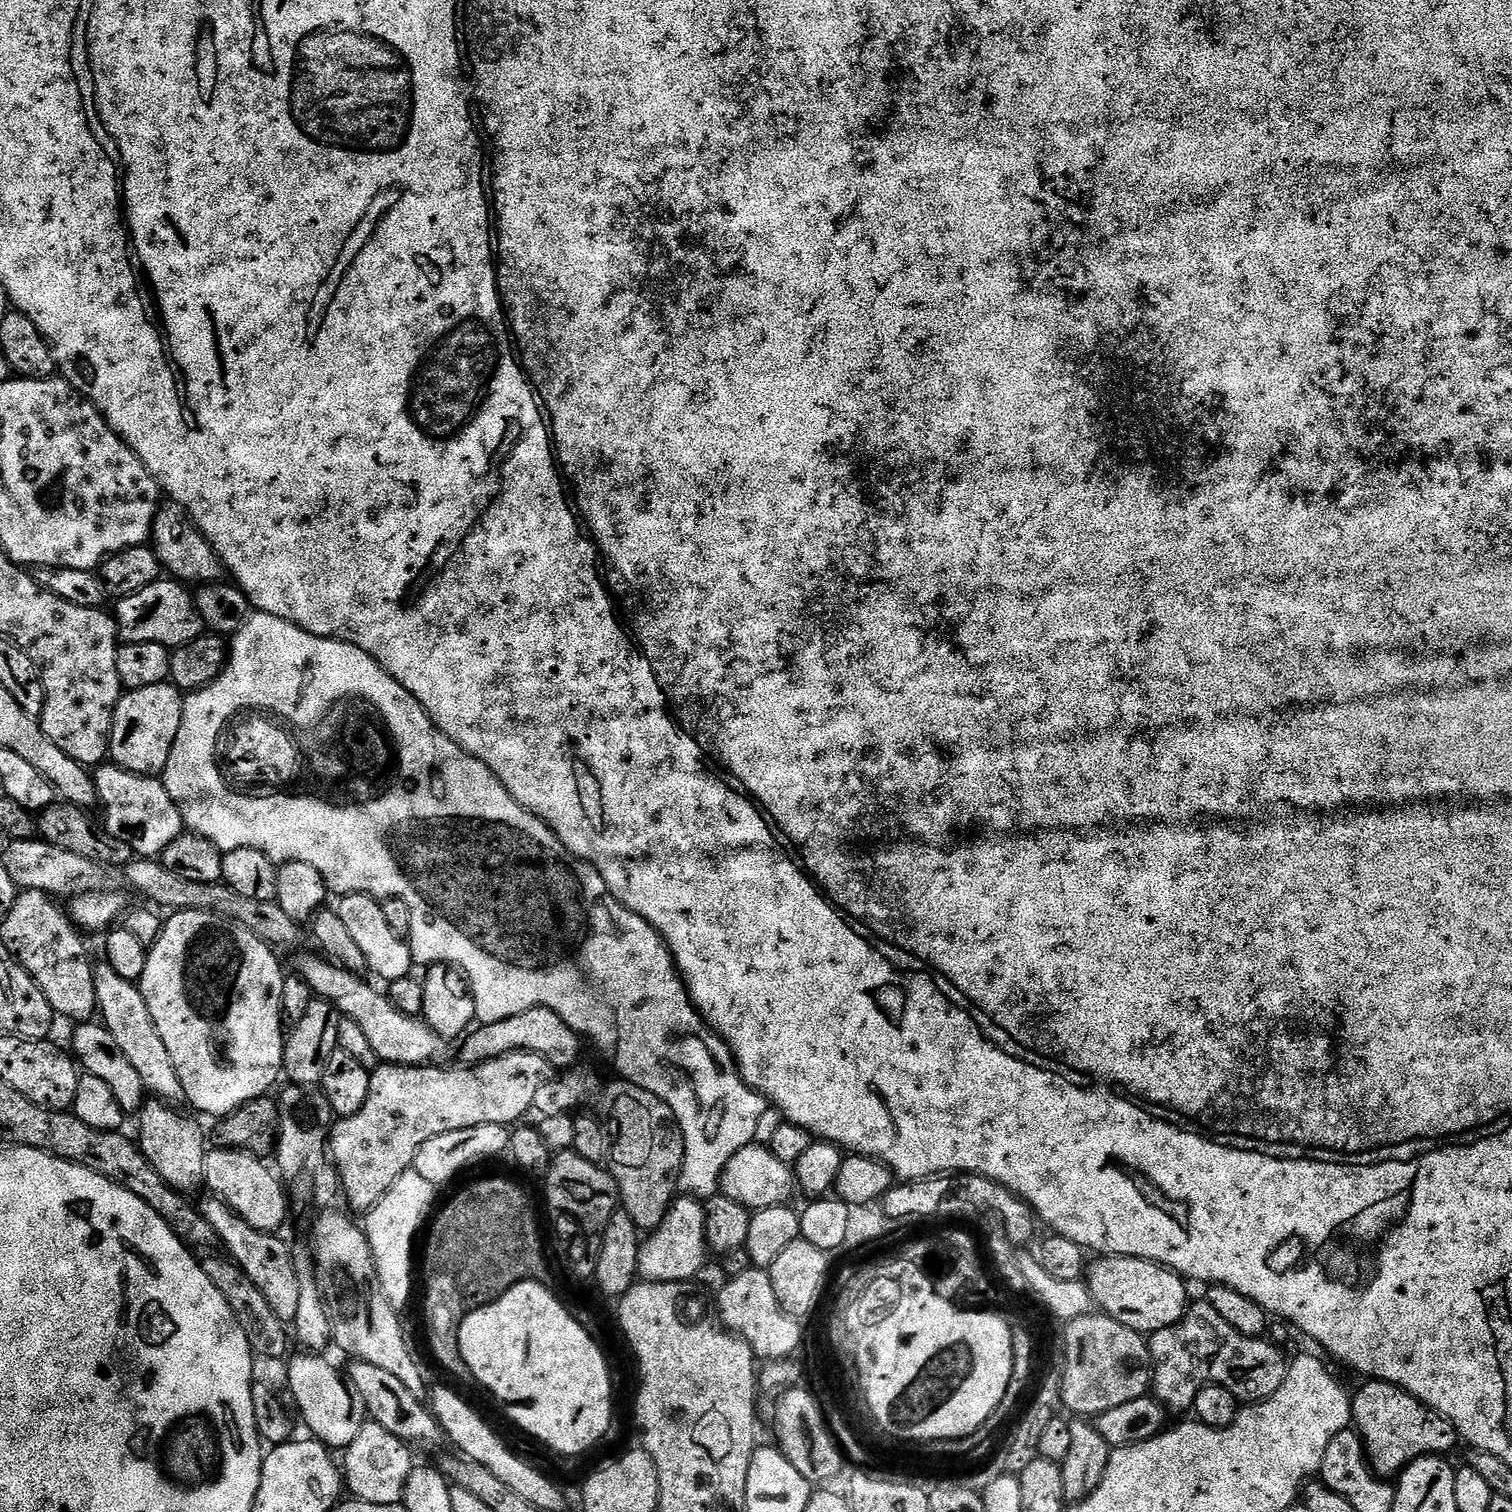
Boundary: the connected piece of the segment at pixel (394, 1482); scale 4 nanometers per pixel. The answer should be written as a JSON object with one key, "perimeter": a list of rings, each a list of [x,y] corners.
{"perimeter":[[[368,1422],[361,1427],[356,1437],[343,1449],[342,1484],[349,1497],[370,1502],[378,1506],[399,1504],[402,1500],[402,1489],[412,1473],[414,1461],[413,1449],[403,1444],[394,1434],[382,1430],[382,1426]]]}

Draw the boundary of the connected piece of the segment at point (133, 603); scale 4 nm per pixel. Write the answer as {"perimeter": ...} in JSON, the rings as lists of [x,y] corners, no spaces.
{"perimeter":[[[161,578],[156,583],[115,601],[115,635],[124,644],[160,644],[169,650],[197,639],[196,616],[192,613],[188,592],[184,588],[187,587],[175,578]]]}

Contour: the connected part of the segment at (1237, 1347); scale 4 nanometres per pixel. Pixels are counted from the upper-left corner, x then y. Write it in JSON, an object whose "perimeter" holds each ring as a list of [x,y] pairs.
{"perimeter":[[[1207,1302],[1193,1303],[1177,1324],[1147,1337],[1147,1359],[1154,1369],[1154,1396],[1169,1413],[1191,1409],[1196,1395],[1209,1386],[1225,1388],[1241,1405],[1259,1404],[1274,1394],[1286,1378],[1289,1361],[1284,1361],[1274,1345],[1267,1344],[1264,1338],[1244,1336],[1232,1326],[1224,1327],[1212,1313]]]}

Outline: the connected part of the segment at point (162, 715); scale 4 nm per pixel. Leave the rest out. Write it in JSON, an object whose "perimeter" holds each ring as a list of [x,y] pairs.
{"perimeter":[[[170,682],[125,691],[110,717],[110,739],[106,748],[110,760],[112,756],[111,763],[133,776],[148,778],[163,773],[172,752],[172,743],[176,740],[176,732],[180,729],[183,709],[182,693]]]}

